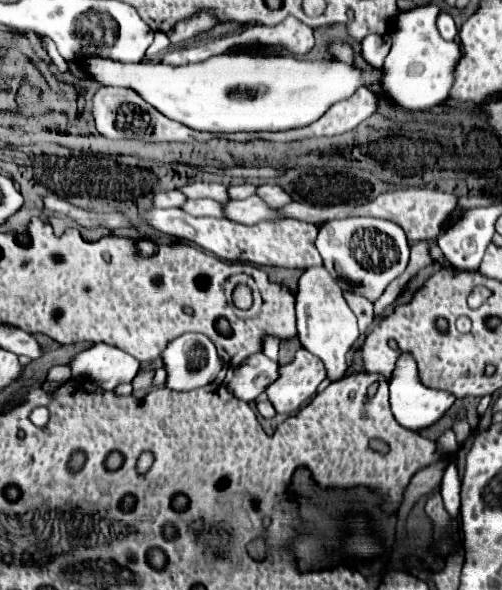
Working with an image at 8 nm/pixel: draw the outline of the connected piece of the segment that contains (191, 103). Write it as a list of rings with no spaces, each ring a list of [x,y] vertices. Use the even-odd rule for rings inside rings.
[[[227,54],[203,64],[169,66],[163,62],[121,64],[85,58],[87,74],[103,86],[125,86],[141,94],[159,112],[201,132],[283,132],[319,120],[331,104],[349,98],[359,86],[381,82],[381,68],[363,72],[337,60],[297,60],[293,56]]]

